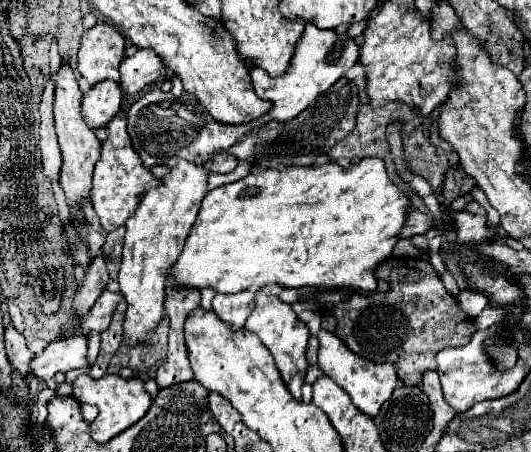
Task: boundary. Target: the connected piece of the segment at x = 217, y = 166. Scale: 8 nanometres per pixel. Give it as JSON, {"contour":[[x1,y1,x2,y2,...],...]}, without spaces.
{"contour":[[219,152,213,156,211,160,211,172,219,172,219,174,227,174,227,172,233,172,235,166,237,166,237,158,227,154,227,152]]}

